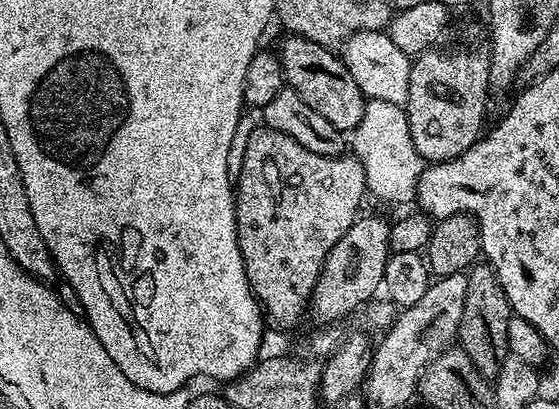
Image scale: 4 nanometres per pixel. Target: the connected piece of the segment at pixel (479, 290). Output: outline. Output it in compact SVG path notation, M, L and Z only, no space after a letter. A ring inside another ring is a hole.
M478 262L467 272L467 298L463 298L463 318L459 322L459 347L471 358L475 370L487 378L496 378L499 366L509 357L508 324L513 319L513 307L499 286L495 270L487 262Z

